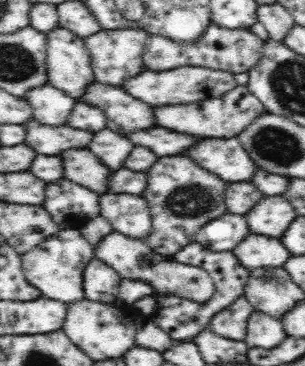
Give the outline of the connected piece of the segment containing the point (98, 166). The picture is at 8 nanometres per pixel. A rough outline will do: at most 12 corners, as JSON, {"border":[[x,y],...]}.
{"border":[[66,150],[64,179],[99,196],[110,193],[108,170],[90,150]]}

